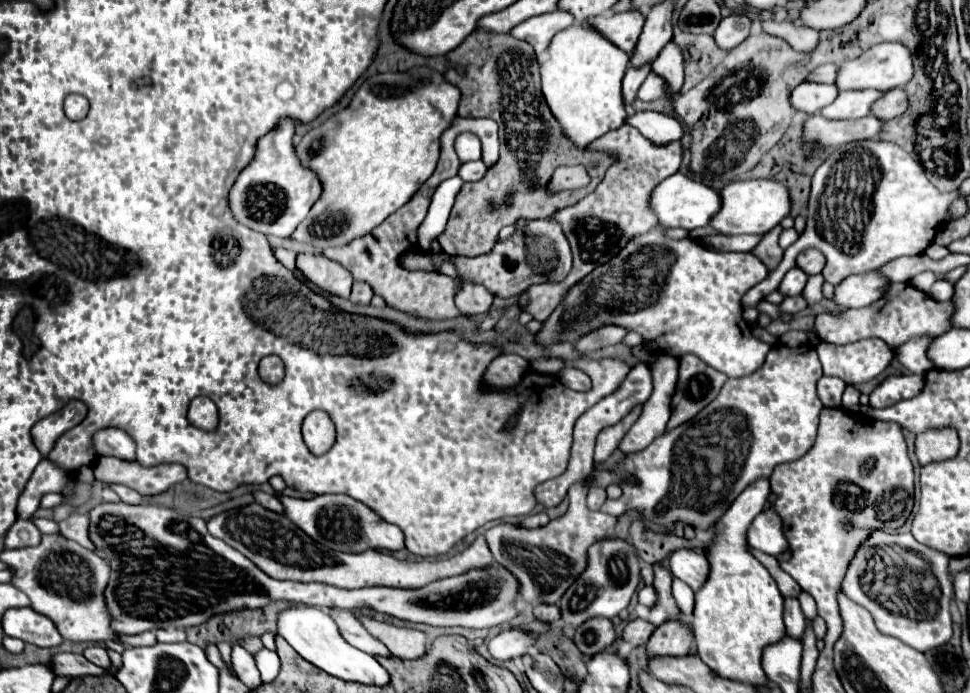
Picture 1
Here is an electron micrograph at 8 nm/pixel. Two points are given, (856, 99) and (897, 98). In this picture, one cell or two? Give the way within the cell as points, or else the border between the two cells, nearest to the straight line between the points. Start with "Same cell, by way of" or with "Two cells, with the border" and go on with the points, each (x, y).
Two cells, with the border (870, 115), (873, 104), (877, 100), (879, 100), (879, 98), (882, 98), (884, 93)

